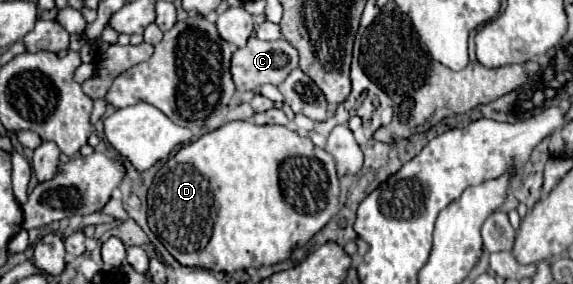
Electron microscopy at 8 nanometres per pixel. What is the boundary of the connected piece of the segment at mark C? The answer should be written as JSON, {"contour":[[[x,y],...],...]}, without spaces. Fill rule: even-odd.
{"contour":[[[252,35],[244,47],[234,49],[230,73],[232,73],[232,81],[236,85],[236,91],[254,91],[256,87],[260,87],[264,83],[280,85],[288,77],[288,73],[296,67],[298,67],[298,53],[292,45],[288,45],[288,41],[284,41],[284,39],[260,41],[256,35]]]}

